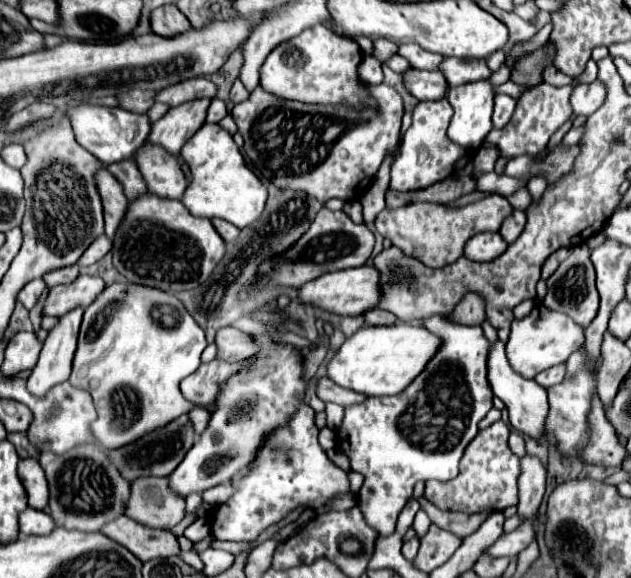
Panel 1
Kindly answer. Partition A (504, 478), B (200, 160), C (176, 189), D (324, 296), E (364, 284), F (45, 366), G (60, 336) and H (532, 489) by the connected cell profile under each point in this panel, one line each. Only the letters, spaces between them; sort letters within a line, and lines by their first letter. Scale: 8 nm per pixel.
A
B
C
D E
F G
H

